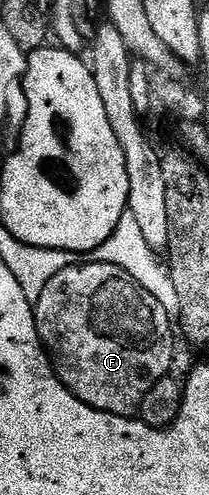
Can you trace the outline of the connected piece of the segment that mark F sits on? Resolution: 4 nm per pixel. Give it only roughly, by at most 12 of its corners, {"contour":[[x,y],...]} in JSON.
{"contour":[[60,270],[32,307],[60,382],[133,417],[174,348],[128,270]]}

